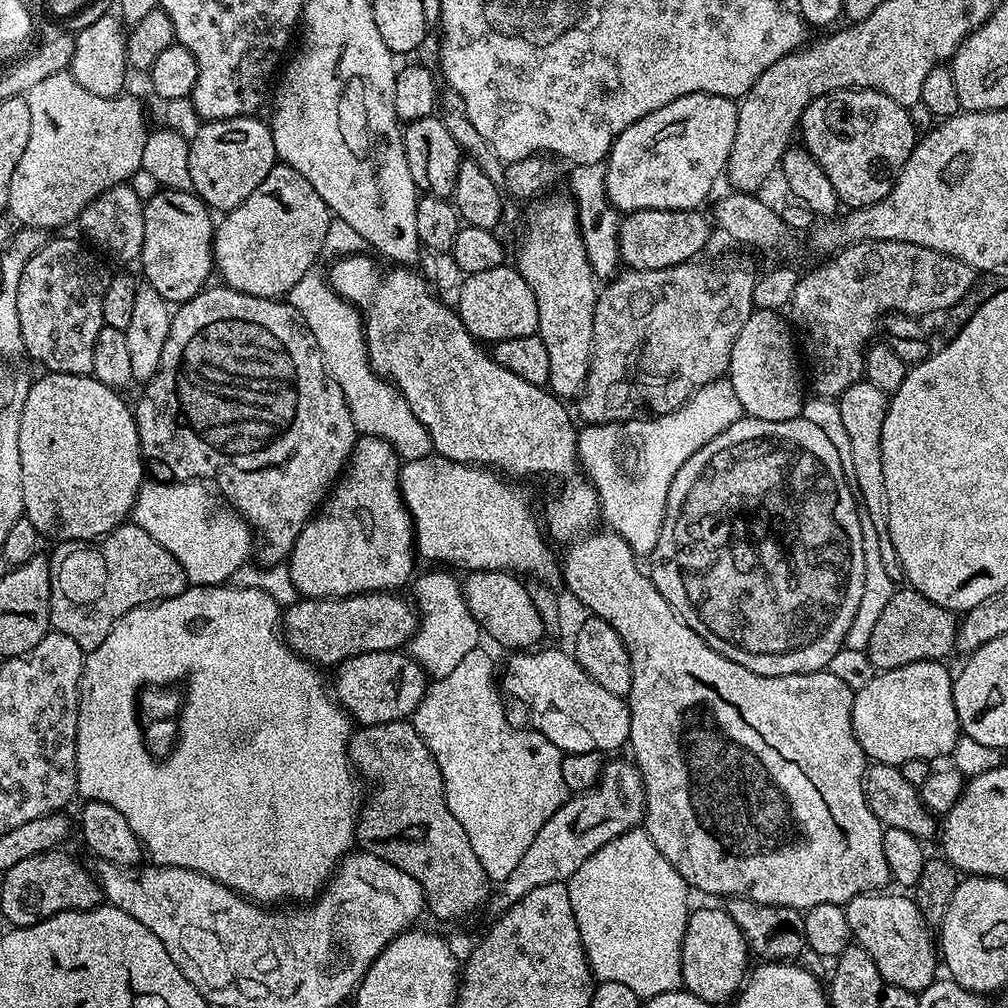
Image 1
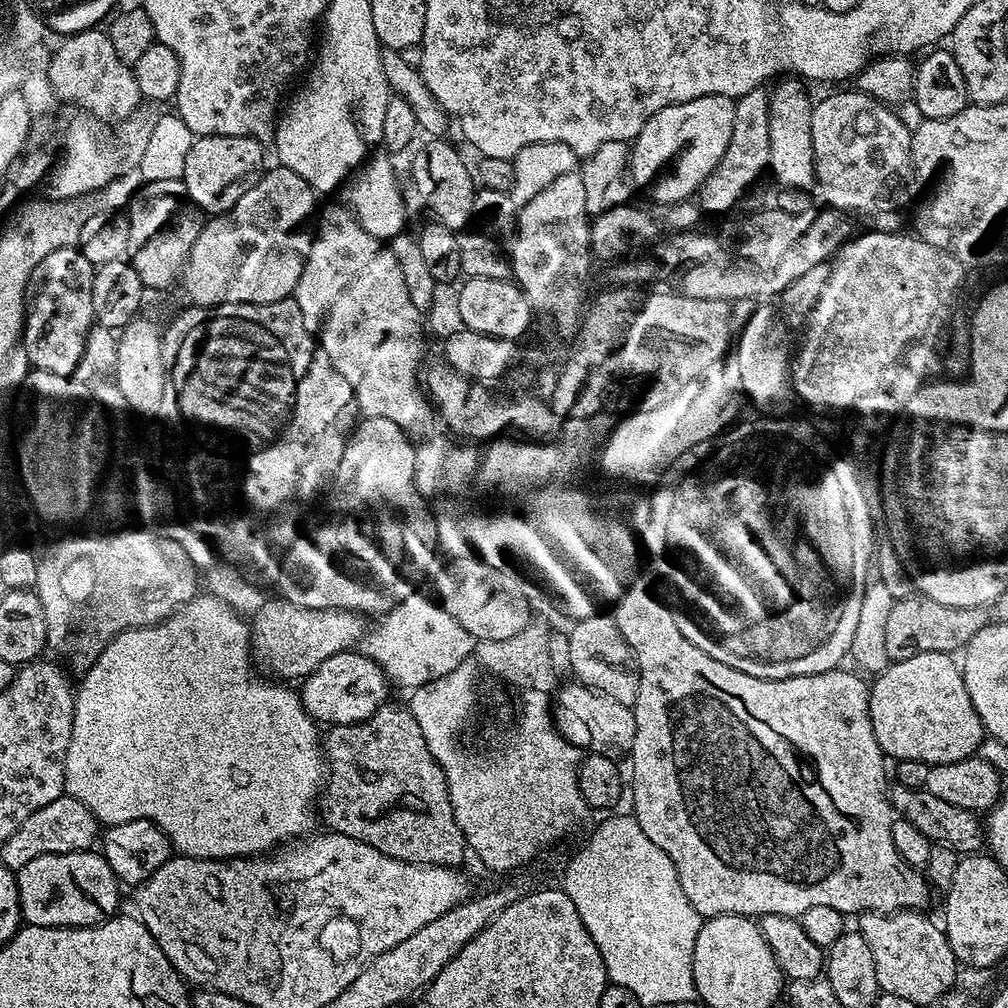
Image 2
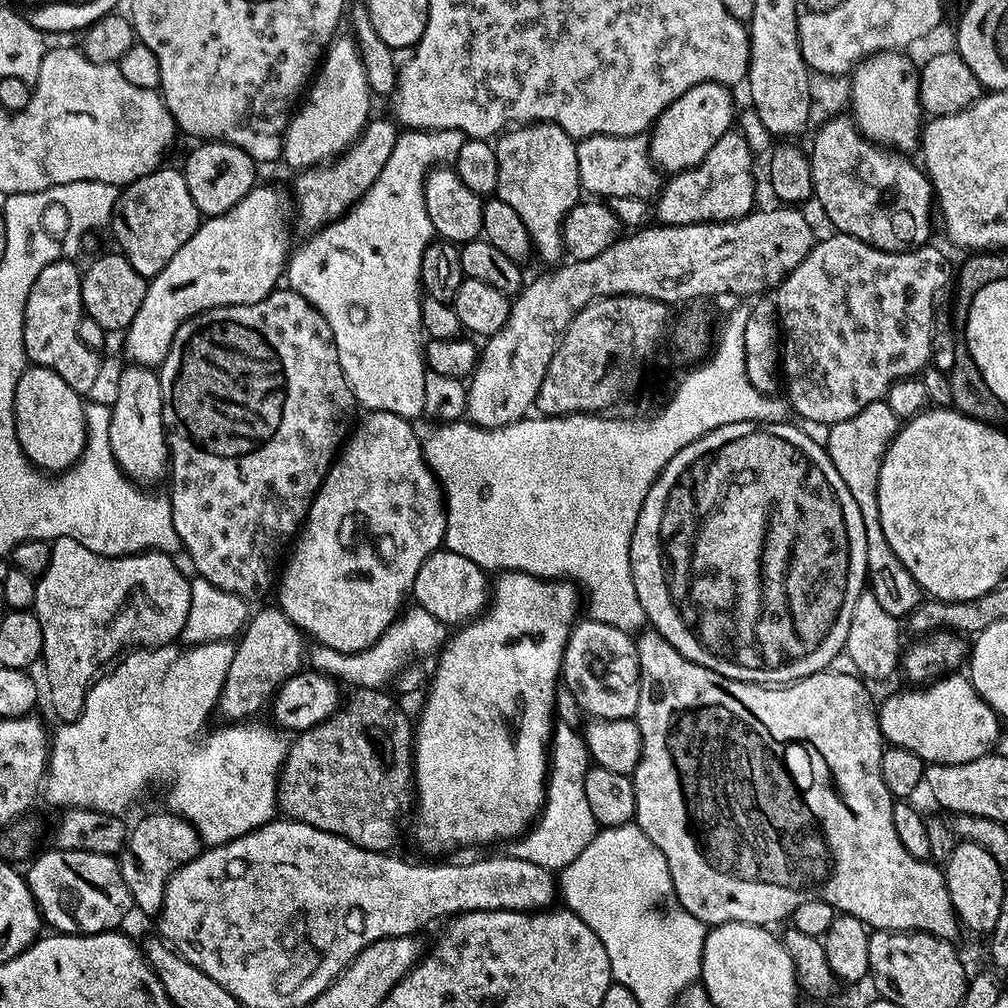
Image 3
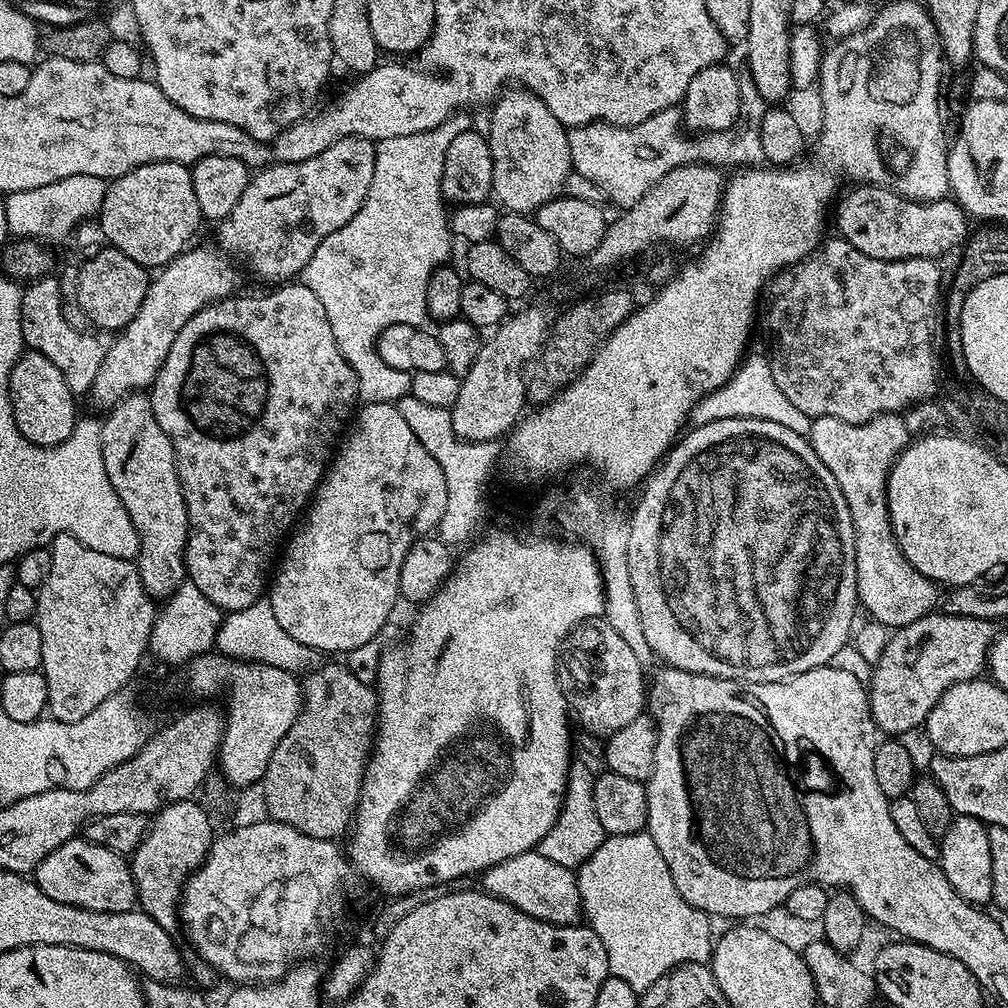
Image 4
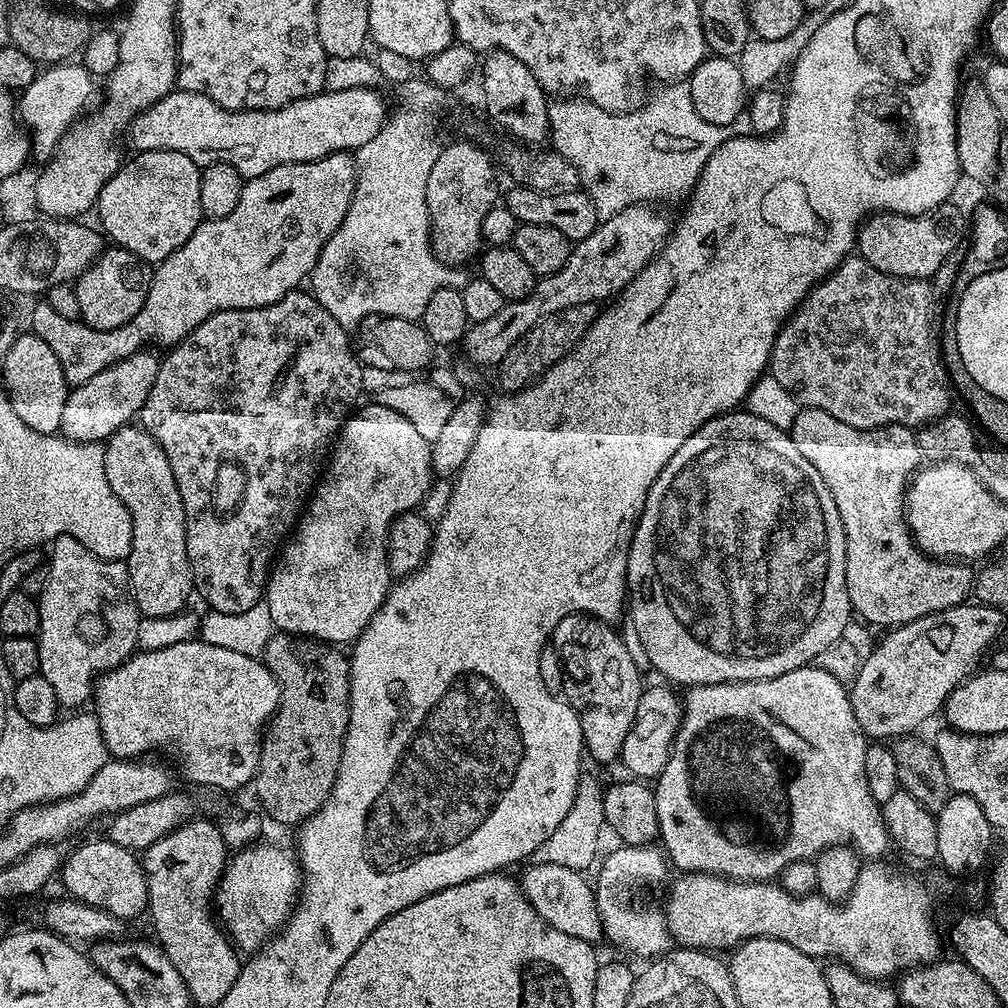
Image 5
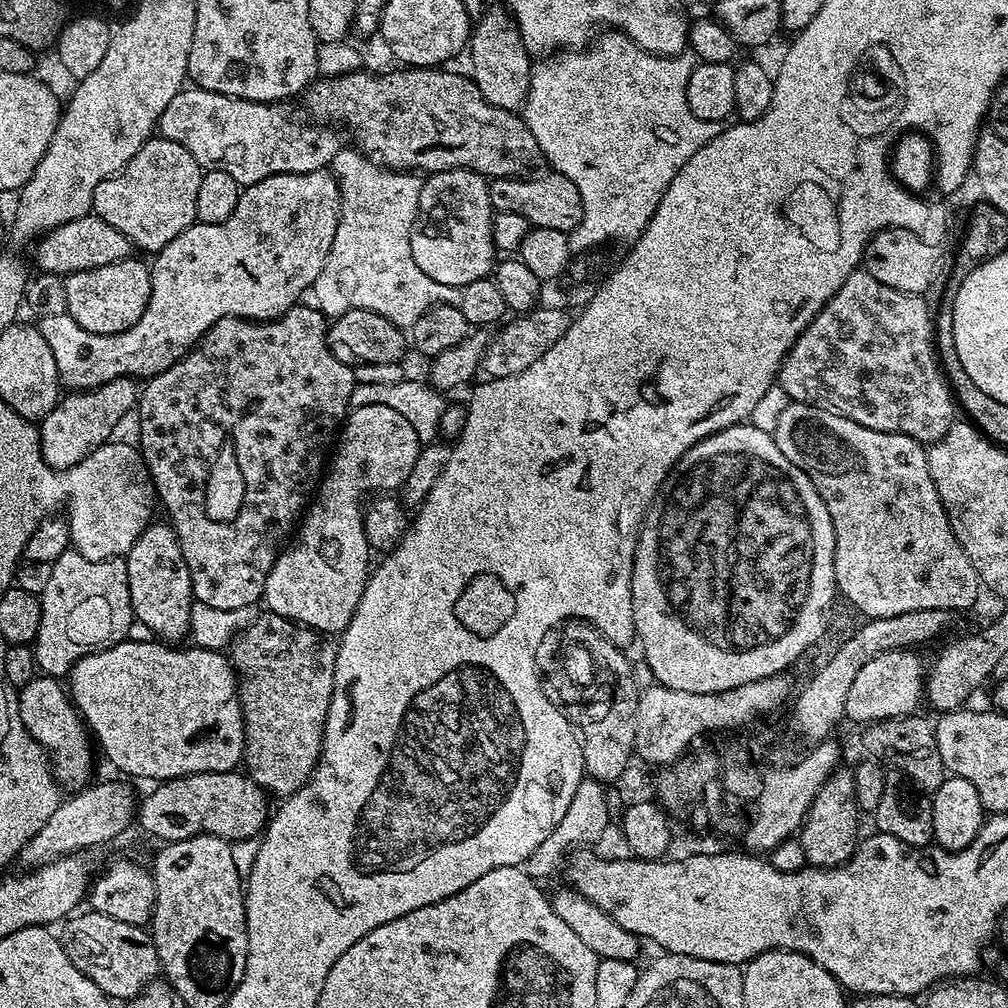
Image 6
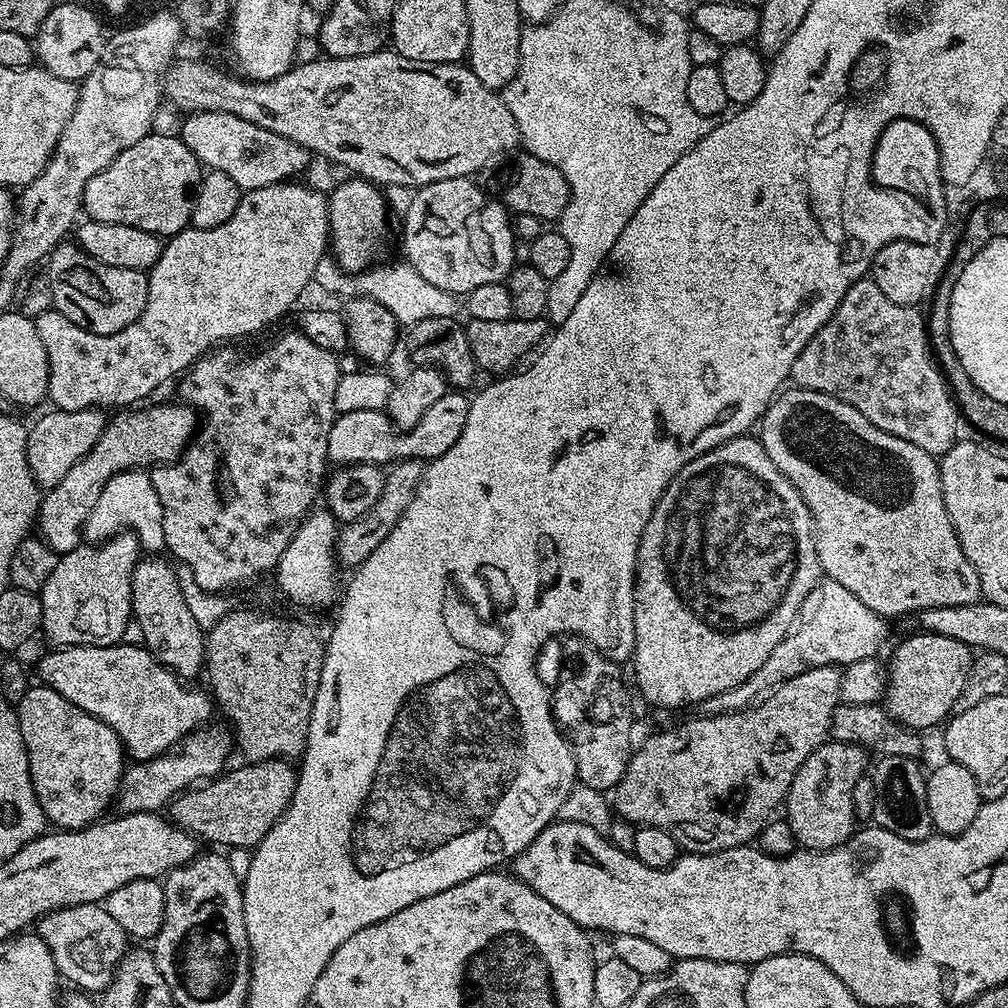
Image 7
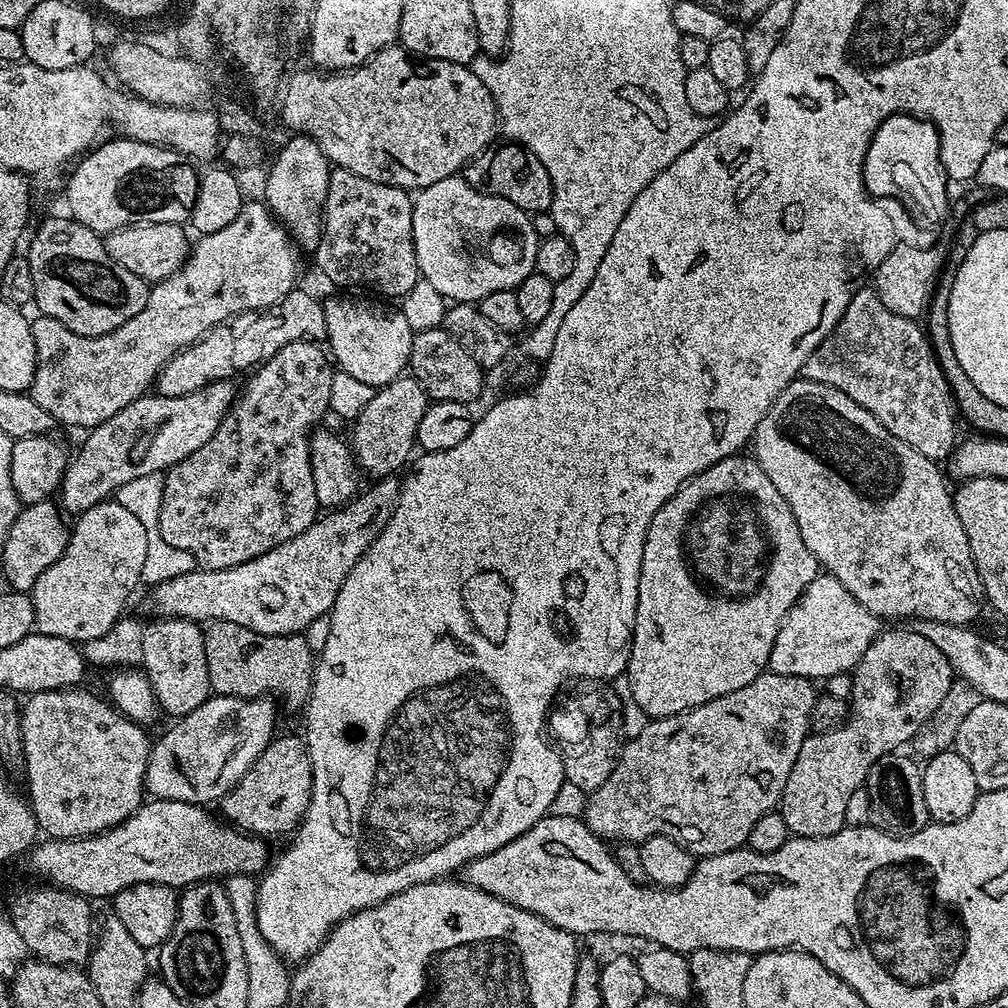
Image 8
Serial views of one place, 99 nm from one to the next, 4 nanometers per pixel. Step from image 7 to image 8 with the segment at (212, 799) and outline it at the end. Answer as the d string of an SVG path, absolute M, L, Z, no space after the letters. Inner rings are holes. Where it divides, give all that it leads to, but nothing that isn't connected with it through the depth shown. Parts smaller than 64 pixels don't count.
M277 735L273 738L254 766L250 766L250 770L246 770L246 774L242 774L239 782L219 801L219 811L229 824L261 838L276 836L279 832L291 833L299 828L312 797L312 763L307 743L296 736Z

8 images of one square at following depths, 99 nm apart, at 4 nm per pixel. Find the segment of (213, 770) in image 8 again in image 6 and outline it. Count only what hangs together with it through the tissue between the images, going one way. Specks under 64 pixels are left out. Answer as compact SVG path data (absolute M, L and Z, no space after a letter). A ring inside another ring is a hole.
M123 779L108 780L105 784L89 783L75 791L69 798L61 799L58 810L50 814L50 822L22 846L18 857L19 867L24 870L40 868L57 860L59 856L71 856L83 853L83 848L92 848L95 844L108 844L116 840L128 827L133 827L138 816L138 795Z

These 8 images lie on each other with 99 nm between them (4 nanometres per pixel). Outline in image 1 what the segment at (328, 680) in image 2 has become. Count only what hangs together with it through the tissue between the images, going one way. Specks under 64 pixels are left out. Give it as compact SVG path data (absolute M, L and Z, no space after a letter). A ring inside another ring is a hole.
M400 650L351 656L343 660L335 672L334 699L360 726L408 720L415 714L430 683L422 665Z

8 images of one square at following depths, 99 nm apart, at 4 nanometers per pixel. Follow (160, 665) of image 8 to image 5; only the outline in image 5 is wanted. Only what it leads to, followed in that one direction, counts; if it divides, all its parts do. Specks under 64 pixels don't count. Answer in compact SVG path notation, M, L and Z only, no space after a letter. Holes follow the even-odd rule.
M135 423L109 436L104 444L106 482L128 507L132 519L132 541L128 565L128 587L141 617L168 616L185 611L188 595L193 595L192 567L186 554L186 526L182 494L174 482L170 462L146 429Z

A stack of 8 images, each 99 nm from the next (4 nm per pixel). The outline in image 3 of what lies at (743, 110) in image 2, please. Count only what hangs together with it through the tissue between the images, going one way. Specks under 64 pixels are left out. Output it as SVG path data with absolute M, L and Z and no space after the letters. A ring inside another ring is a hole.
M729 130L714 142L714 150L698 166L667 177L654 200L654 216L662 224L716 224L720 220L741 220L753 211L756 200L756 176L752 173L754 153L739 131Z

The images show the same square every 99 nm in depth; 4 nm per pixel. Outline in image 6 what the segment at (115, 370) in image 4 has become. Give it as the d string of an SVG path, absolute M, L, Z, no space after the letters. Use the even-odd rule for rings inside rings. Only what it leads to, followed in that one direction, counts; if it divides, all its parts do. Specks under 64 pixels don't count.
M119 376L97 388L72 390L61 395L60 400L39 421L42 458L51 468L72 468L82 458L109 443L120 424L120 419L138 404L138 384L133 377Z

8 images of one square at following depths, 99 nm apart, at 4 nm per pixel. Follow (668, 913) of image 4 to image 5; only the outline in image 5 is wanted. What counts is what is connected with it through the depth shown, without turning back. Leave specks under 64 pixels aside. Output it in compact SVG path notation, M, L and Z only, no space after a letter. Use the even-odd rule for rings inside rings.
M616 846L616 849L599 865L600 873L594 876L596 905L600 915L600 923L604 926L604 936L616 948L629 952L632 956L663 956L670 948L668 921L659 907L643 908L632 901L632 891L639 884L660 884L664 875L670 872L666 856L659 847L645 846L629 848Z

